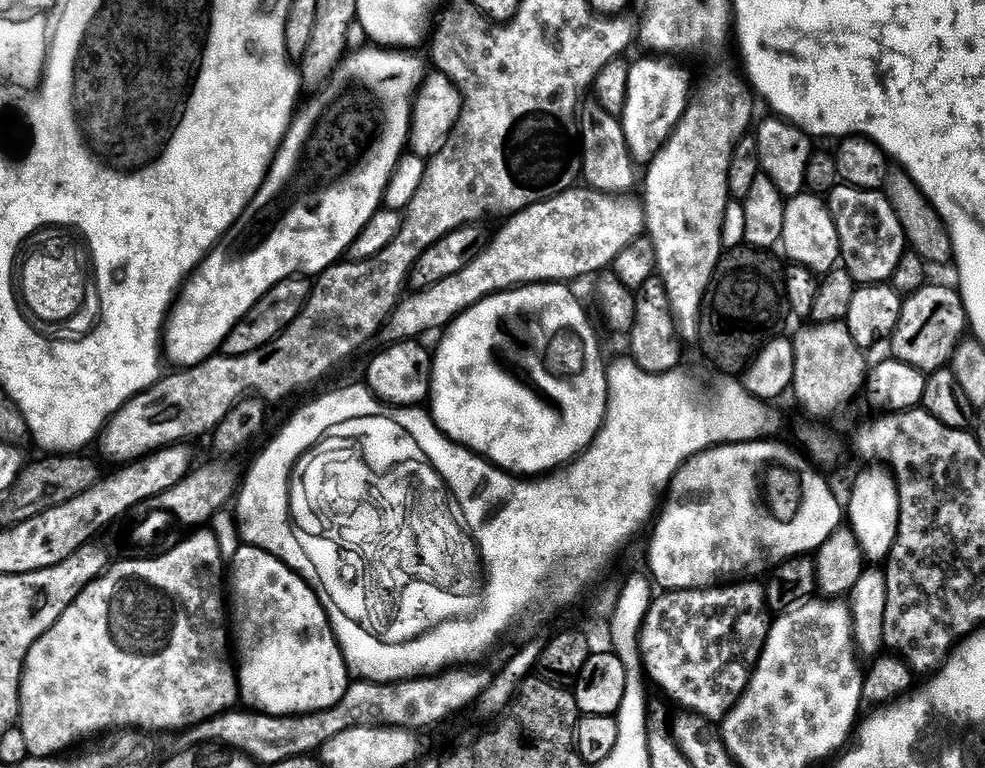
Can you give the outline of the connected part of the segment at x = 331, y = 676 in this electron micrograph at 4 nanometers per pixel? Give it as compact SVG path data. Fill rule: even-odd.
M240 546L233 556L230 556L230 628L234 633L234 652L240 655L238 660L238 679L240 682L240 700L249 709L255 710L266 716L299 716L310 712L321 712L330 706L334 706L346 694L350 683L350 673L347 664L344 663L344 653L340 650L340 644L336 635L332 632L332 623L328 621L328 613L325 605L316 596L310 584L301 576L288 568L276 556L270 555L266 550L251 546Z

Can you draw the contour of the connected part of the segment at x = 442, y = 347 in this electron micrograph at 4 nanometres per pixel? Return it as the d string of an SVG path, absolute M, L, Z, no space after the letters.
M560 282L550 284L529 284L517 286L506 292L496 292L482 302L466 309L458 319L443 329L439 337L440 345L434 348L432 358L432 391L430 393L430 415L440 431L456 443L464 445L471 452L483 456L490 464L503 468L509 474L519 474L524 478L536 478L551 473L572 463L599 434L604 424L604 415L608 412L608 370L606 359L600 353L600 340L588 321L582 305L576 301L571 287Z

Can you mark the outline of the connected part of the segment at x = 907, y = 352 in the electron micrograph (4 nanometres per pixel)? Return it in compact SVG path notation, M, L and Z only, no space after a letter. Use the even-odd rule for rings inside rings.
M929 282L904 300L898 326L890 337L892 352L899 363L931 374L951 365L956 348L965 339L969 328L964 300L959 291L955 287L947 288L944 284Z

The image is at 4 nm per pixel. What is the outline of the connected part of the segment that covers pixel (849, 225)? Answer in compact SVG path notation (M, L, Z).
M841 183L828 193L826 203L838 230L842 267L856 279L857 285L891 281L894 266L898 266L898 258L906 251L906 241L898 214L894 214L883 191L868 192L865 188L851 188Z

